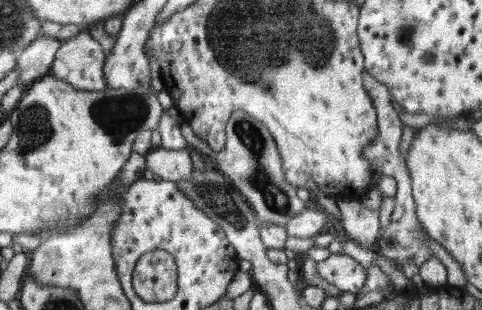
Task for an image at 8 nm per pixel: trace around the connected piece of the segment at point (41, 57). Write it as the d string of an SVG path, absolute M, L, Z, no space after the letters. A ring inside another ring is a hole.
M45 36L33 40L32 44L24 48L17 56L16 67L21 70L19 82L33 84L35 80L51 74L50 70L61 43L62 40Z

